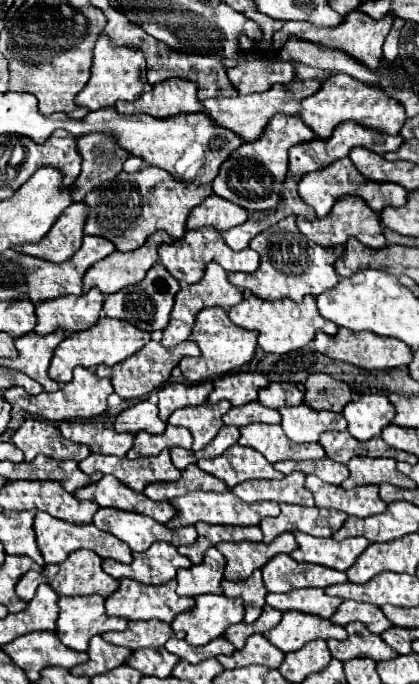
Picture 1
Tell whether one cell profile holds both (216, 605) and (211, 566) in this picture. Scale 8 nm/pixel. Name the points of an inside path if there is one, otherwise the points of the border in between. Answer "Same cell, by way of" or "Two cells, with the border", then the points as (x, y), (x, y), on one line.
Two cells, with the border (194, 597), (203, 594), (223, 595)

